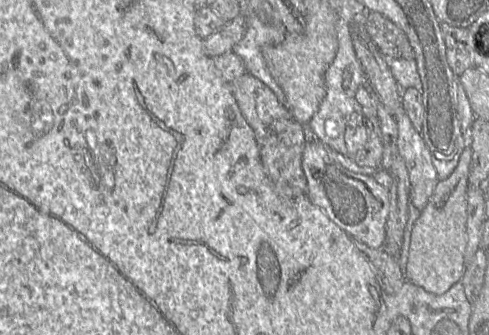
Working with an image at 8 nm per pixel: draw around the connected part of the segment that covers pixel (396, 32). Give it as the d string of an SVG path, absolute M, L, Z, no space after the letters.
M368 12L366 30L382 55L414 60L414 52L405 33L382 14Z

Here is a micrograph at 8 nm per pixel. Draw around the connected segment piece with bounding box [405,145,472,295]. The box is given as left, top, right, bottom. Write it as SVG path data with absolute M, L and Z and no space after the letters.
M467 146L454 172L447 178L438 180L419 218L415 221L409 247L408 262L405 267L407 281L434 295L442 295L455 283L460 282L466 269L465 250L467 245L467 191L472 150Z

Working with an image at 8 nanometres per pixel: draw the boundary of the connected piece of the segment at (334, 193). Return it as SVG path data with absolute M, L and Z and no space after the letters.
M316 138L308 139L302 154L302 169L307 180L307 195L331 221L349 236L375 249L382 249L386 239L386 221L389 212L389 190L381 186L372 175L352 172L331 159L326 146Z

